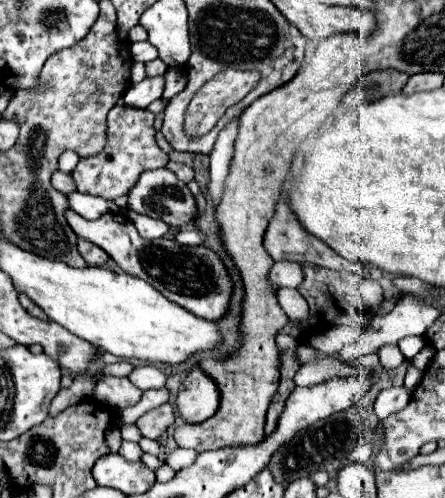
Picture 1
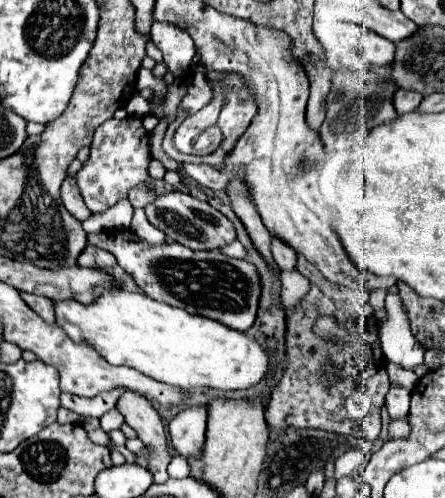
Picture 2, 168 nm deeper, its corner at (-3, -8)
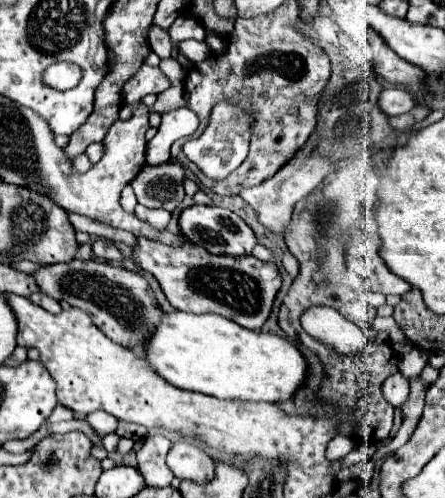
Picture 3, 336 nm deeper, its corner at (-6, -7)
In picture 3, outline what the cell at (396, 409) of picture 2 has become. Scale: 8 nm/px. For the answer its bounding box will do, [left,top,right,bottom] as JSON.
[382,375,410,409]

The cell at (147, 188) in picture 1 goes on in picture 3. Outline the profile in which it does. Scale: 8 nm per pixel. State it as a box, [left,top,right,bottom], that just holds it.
[178,205,256,257]

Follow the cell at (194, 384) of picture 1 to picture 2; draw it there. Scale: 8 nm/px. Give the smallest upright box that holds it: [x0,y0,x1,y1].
[169,408,207,460]

